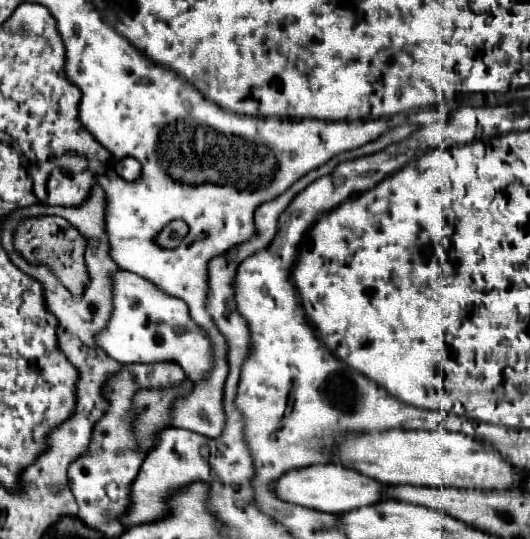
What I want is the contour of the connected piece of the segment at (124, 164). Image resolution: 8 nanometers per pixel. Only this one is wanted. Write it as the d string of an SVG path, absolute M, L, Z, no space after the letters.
M123 158L115 164L115 170L121 178L125 180L135 180L139 176L139 170L141 170L141 164L135 162L135 158Z

